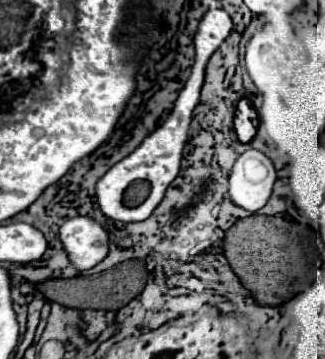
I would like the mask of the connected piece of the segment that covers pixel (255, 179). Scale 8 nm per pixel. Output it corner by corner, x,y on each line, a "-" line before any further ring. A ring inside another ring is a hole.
248,147
230,171
230,199
250,213
262,209
272,193
276,167
260,149

